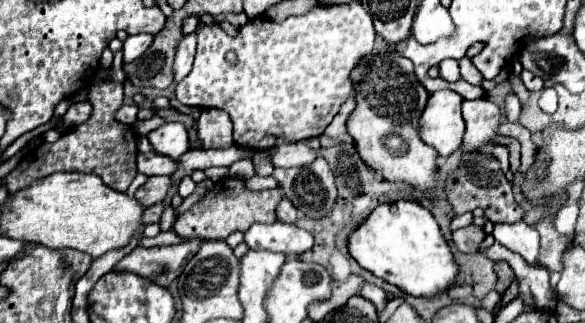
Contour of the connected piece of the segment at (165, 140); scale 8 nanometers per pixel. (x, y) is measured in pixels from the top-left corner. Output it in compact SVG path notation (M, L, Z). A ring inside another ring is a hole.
M179 121L163 123L155 131L151 131L147 137L159 155L167 155L171 159L179 159L183 153L189 151L187 127Z

